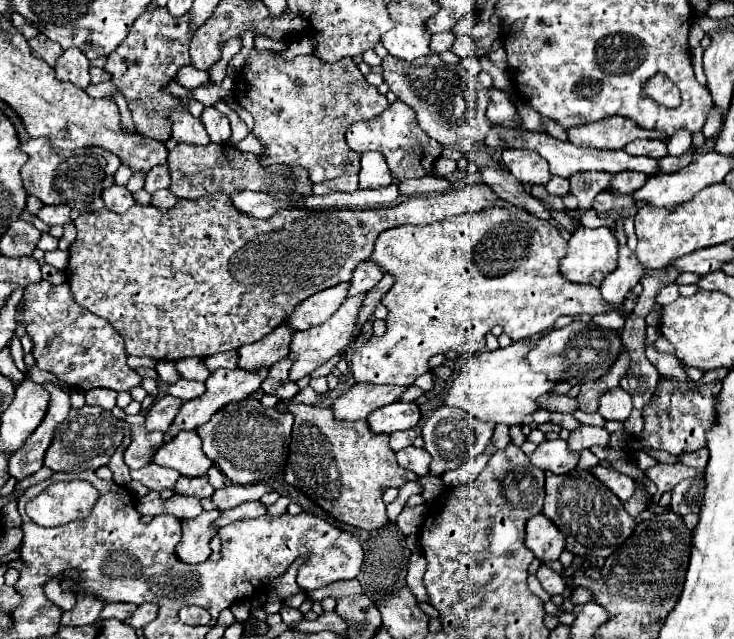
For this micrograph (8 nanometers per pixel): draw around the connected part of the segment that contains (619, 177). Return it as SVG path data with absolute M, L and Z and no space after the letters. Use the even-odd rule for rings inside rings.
M620 172L614 176L610 186L616 188L620 194L634 194L646 184L646 178L648 176L644 176L642 172Z

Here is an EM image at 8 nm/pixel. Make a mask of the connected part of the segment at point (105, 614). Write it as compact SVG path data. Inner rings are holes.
M110 602L104 604L102 612L100 612L100 620L108 620L108 618L116 618L116 620L126 620L128 616L132 616L136 610L134 604L122 604L122 602Z

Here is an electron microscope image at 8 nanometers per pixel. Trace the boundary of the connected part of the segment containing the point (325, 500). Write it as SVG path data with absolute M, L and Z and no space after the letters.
M292 404L294 430L284 468L284 480L302 490L334 520L372 532L388 524L386 506L382 502L384 488L400 488L404 482L416 480L396 464L396 454L388 446L388 436L372 436L366 420L336 422L332 408Z

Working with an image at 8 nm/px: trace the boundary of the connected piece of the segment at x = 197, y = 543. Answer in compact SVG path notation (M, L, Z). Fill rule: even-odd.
M212 510L212 512L202 512L200 516L190 520L182 520L182 538L174 548L176 558L180 562L200 564L208 560L212 550L206 548L210 538L216 534L212 532L212 520L216 520L218 514L220 514L218 510Z

